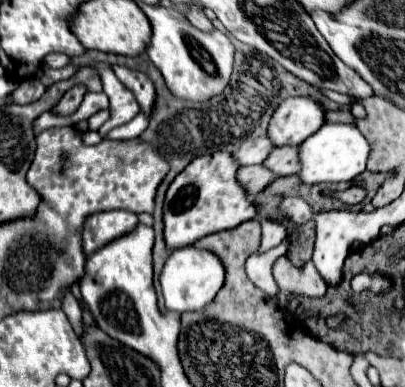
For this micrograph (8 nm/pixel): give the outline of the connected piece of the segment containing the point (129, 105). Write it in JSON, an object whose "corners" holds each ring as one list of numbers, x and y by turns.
{"corners":[[95,62,93,66,99,66,99,74,101,74,101,80,103,80,103,92,109,96,111,118,99,128,99,134,105,136,113,126,121,126,121,124,129,122,129,120,133,120,135,114,139,114,139,104,137,104,133,92,127,90,117,80,117,76,113,74,109,64]]}

